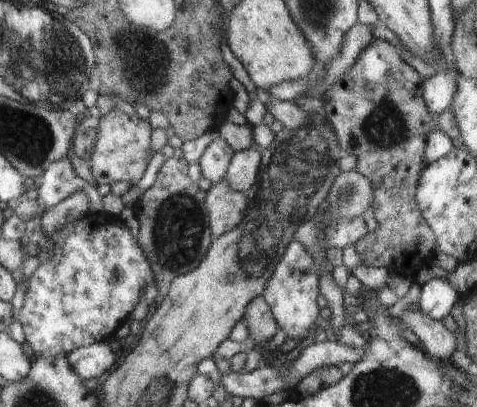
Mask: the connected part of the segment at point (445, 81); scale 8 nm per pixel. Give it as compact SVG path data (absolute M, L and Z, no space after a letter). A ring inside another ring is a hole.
M440 72L423 81L423 101L429 113L434 117L447 111L452 106L456 94L454 72Z

